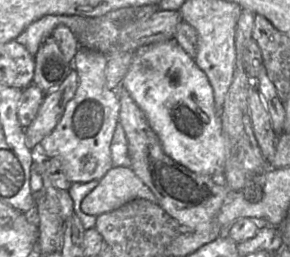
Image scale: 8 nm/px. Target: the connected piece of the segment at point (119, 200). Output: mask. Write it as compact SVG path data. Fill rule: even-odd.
M114 166L99 180L97 187L86 195L81 208L86 214L97 217L138 198L157 204L156 197L132 168Z

